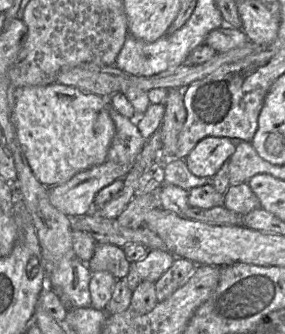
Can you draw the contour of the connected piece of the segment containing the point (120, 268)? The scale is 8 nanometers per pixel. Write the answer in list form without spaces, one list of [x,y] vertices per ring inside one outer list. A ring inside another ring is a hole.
[[[108,243],[96,244],[94,255],[87,265],[92,273],[108,271],[117,280],[124,279],[132,266],[127,260],[123,248]]]

